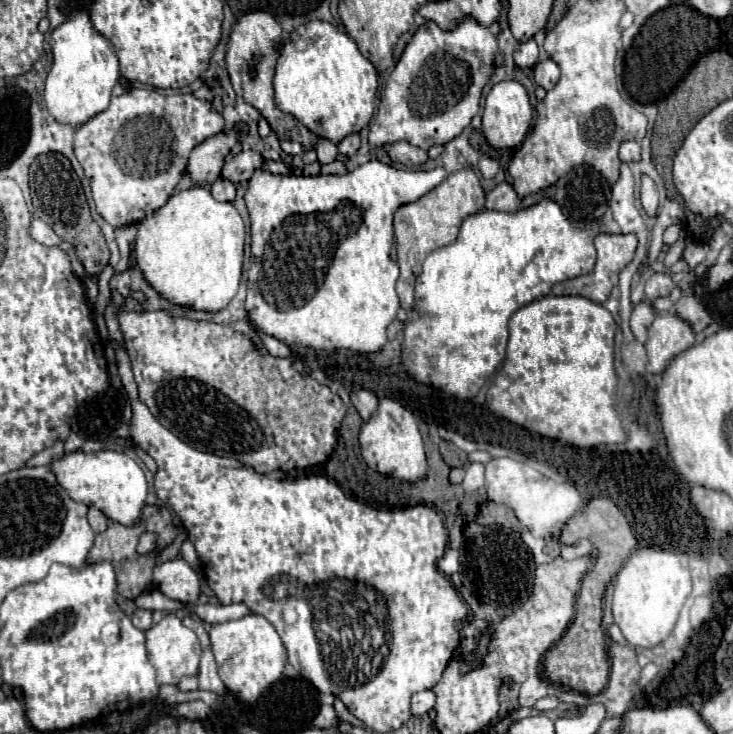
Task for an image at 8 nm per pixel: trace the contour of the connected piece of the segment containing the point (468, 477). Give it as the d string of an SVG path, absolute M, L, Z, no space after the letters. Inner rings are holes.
M467 464L467 470L465 470L465 478L461 482L465 494L473 494L475 490L479 490L485 482L485 468L483 464Z

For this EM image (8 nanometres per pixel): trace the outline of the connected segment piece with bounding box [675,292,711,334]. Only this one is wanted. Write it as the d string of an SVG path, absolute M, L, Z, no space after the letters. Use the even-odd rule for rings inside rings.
M691 292L681 296L681 300L675 304L675 312L683 320L689 320L689 324L693 324L693 332L697 332L697 334L711 324L711 314Z

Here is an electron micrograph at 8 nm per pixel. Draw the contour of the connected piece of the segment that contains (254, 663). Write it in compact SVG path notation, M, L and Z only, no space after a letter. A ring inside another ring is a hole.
M247 614L239 620L215 624L211 626L209 636L211 650L219 666L219 676L243 708L253 706L263 694L263 690L267 690L271 684L283 678L287 666L287 650L273 624L263 616Z

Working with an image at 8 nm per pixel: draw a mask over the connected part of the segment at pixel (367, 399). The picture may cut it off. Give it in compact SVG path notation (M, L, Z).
M355 390L351 394L351 400L353 400L353 406L357 408L357 412L361 414L361 418L367 422L375 416L377 412L377 404L379 404L379 398L367 390Z

